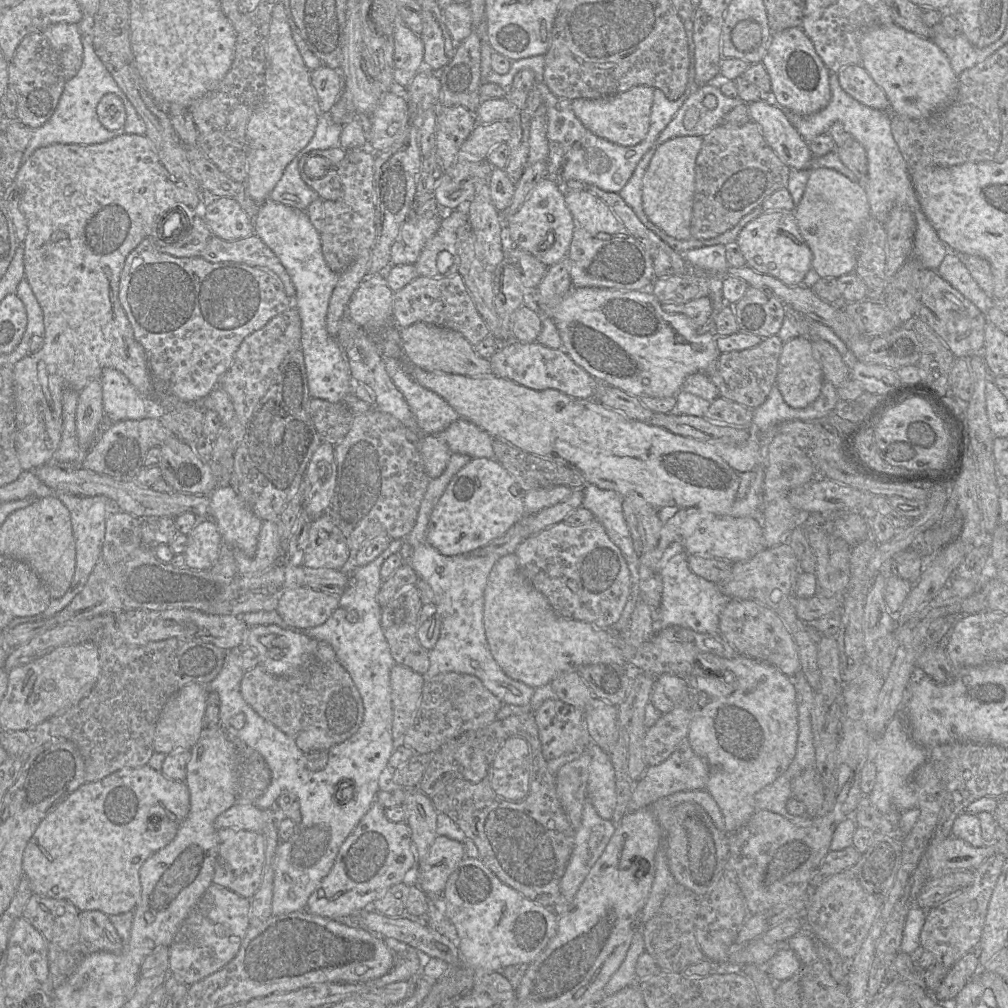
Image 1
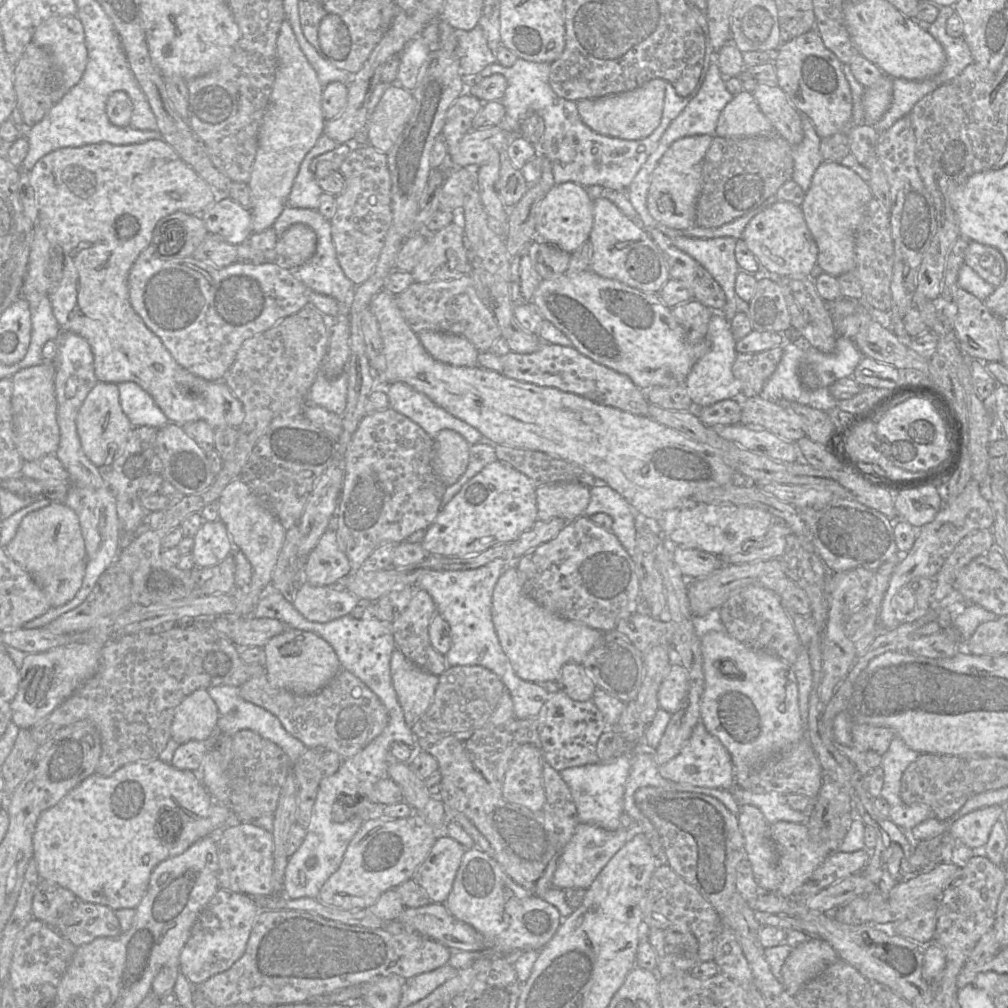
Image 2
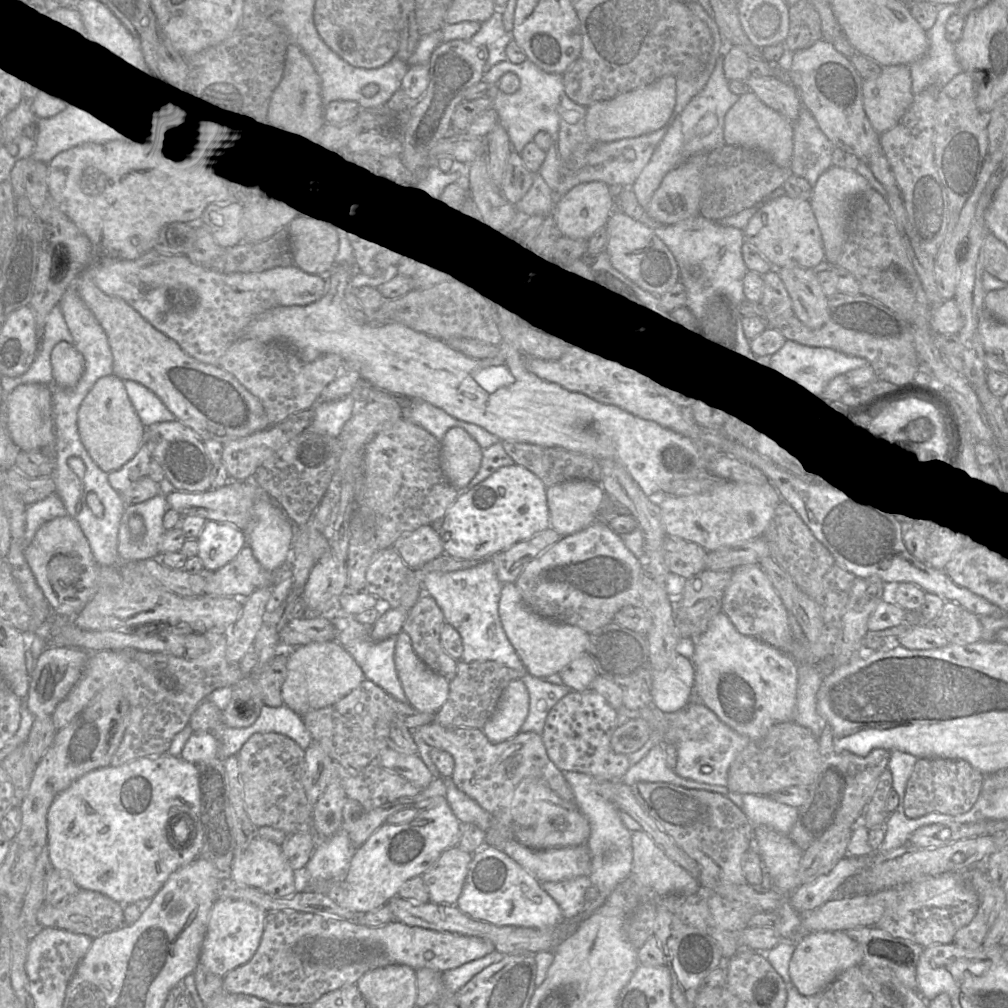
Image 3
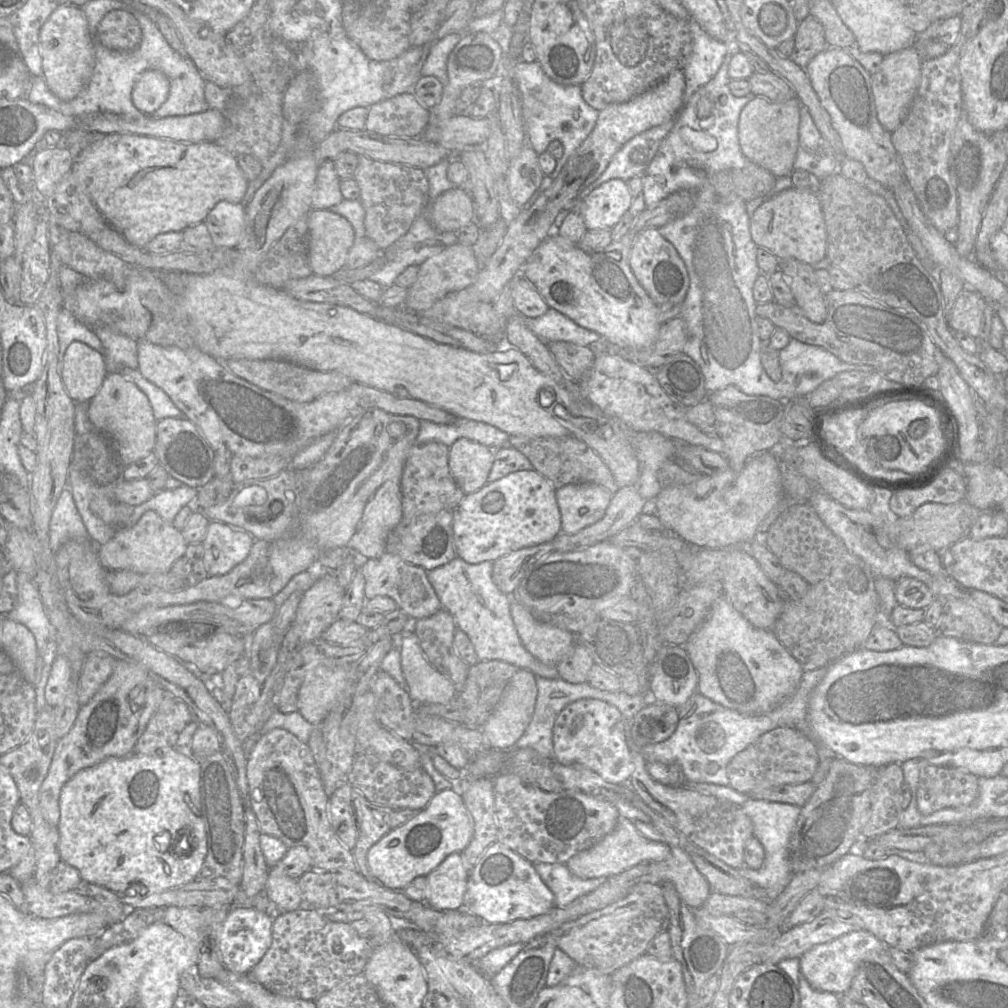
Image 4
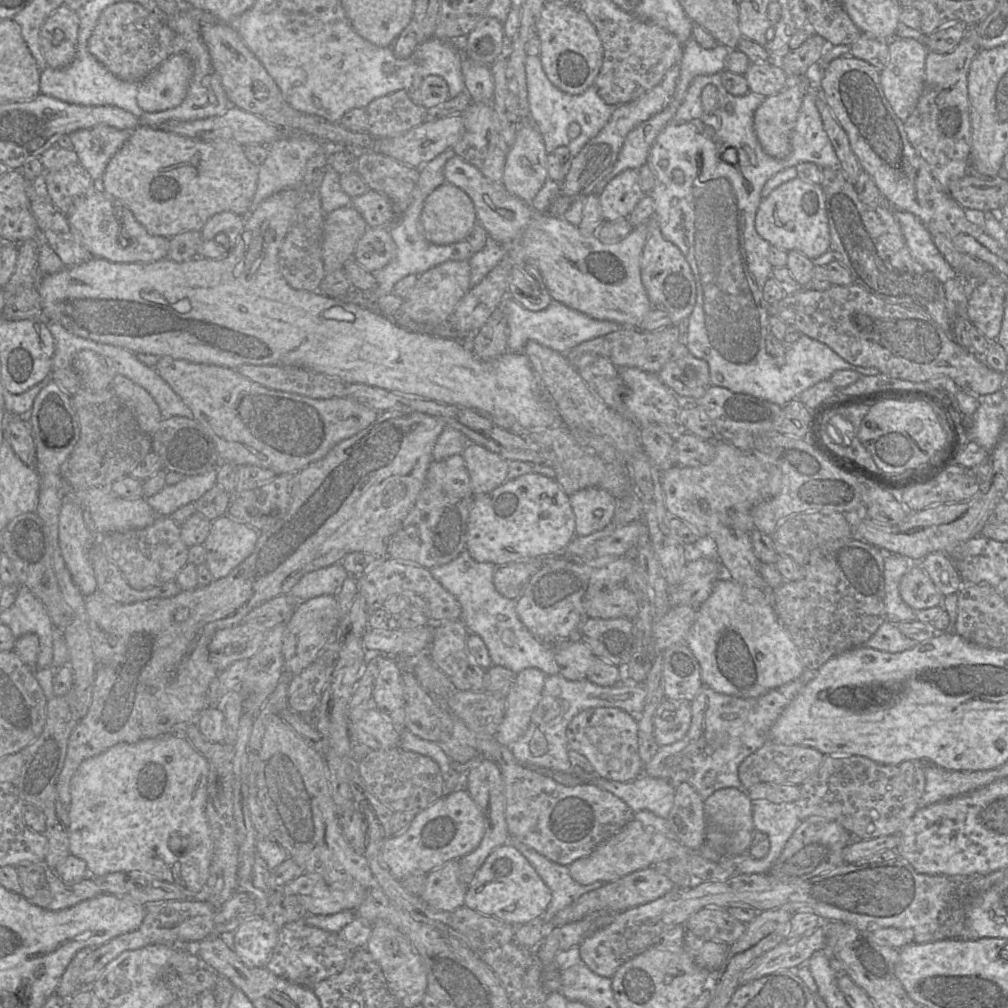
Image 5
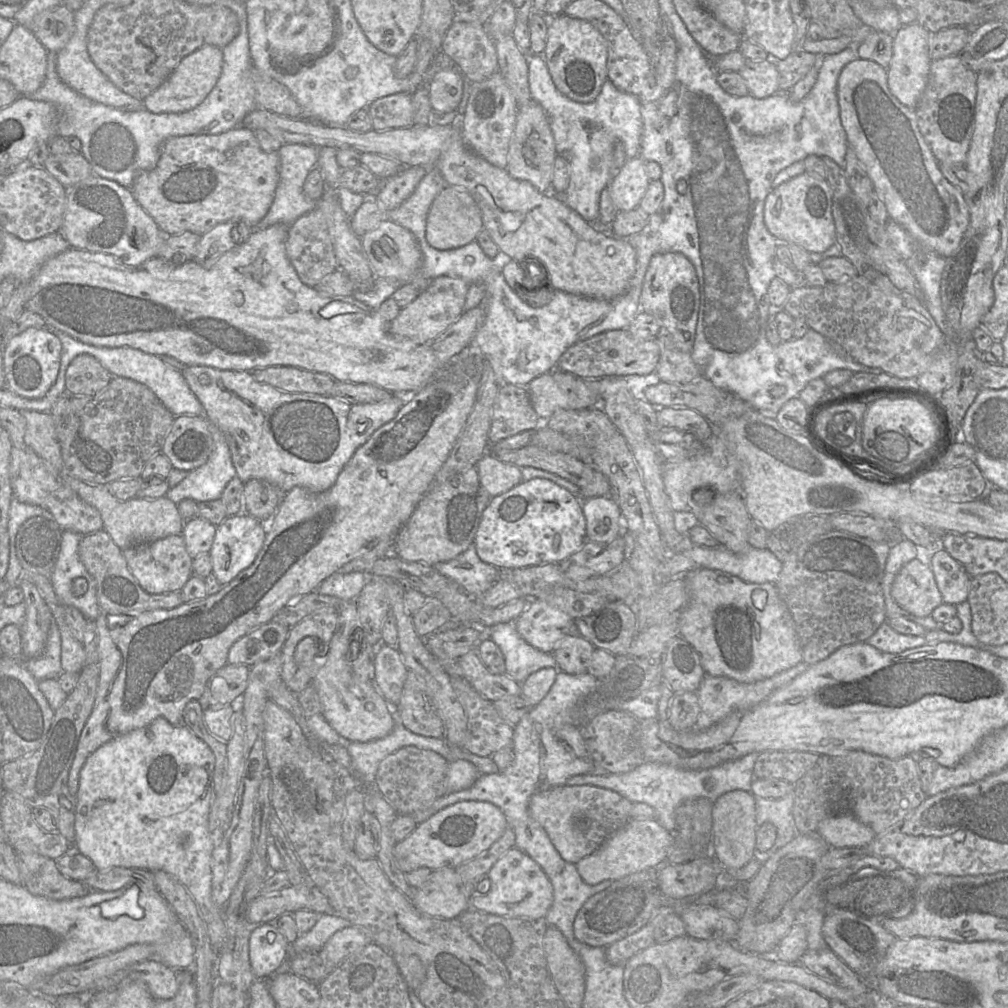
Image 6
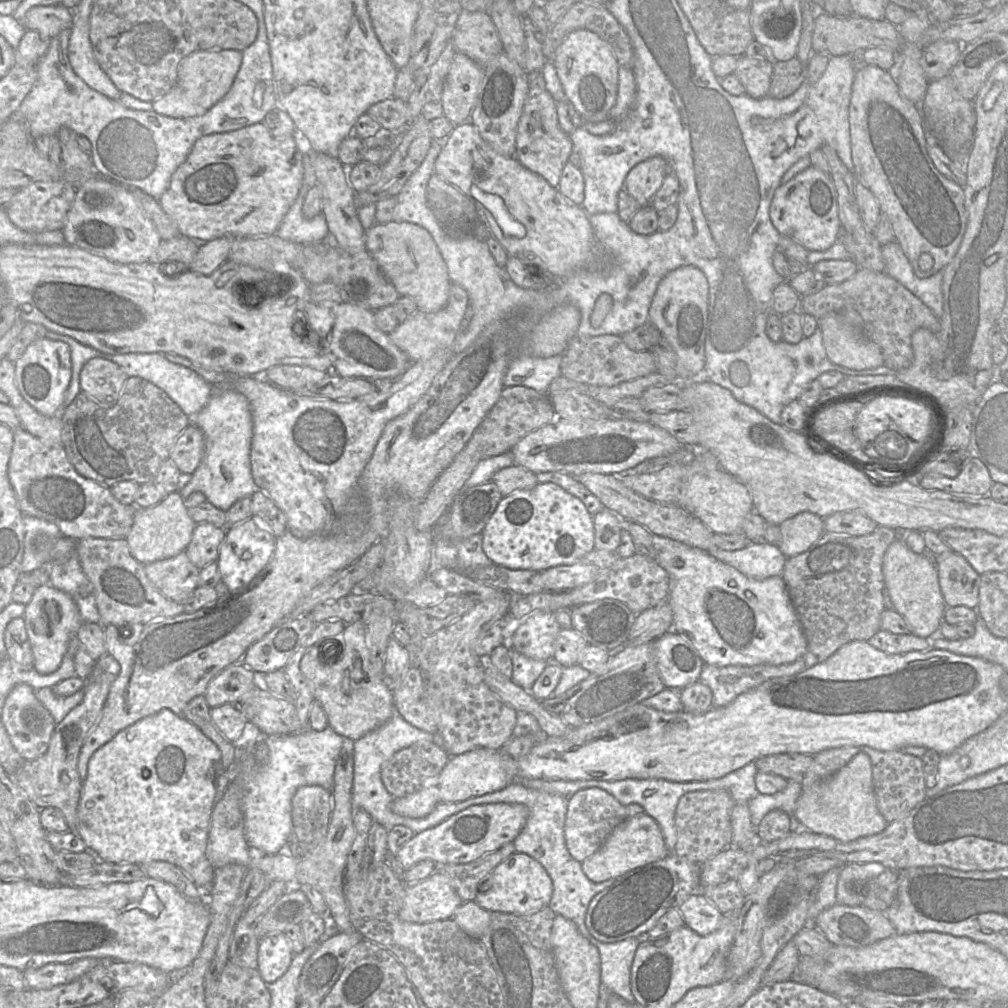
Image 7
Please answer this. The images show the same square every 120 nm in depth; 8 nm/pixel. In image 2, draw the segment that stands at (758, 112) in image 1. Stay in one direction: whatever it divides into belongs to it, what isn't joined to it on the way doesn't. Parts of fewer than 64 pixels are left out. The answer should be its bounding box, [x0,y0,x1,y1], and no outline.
[752,83,803,145]

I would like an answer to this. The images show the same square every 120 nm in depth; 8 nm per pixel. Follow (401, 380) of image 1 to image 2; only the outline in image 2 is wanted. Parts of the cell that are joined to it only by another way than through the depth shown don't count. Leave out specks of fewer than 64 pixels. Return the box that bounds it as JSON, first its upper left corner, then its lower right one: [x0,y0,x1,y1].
[383,382,483,445]

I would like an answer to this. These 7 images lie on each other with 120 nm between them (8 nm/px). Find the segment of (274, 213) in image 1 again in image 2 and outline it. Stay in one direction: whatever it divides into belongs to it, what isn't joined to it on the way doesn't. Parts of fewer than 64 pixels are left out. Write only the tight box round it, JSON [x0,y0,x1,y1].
[272,207,354,416]

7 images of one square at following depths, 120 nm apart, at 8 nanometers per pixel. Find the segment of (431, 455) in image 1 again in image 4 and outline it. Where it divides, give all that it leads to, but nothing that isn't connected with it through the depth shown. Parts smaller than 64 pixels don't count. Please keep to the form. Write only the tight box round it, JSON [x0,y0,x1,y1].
[448,438,494,494]

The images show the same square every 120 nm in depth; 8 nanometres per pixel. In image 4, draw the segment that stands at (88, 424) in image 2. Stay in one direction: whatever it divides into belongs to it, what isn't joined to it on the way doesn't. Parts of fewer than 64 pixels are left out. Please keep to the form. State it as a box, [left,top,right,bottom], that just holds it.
[87,373,157,467]

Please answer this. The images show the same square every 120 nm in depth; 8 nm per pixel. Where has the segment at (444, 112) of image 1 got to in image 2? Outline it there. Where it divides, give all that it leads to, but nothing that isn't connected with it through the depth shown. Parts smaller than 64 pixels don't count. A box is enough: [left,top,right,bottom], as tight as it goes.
[441,92,482,155]

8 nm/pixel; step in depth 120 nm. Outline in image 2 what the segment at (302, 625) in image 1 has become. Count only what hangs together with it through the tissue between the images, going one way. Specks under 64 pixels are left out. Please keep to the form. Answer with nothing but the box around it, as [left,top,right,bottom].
[292,582,360,622]

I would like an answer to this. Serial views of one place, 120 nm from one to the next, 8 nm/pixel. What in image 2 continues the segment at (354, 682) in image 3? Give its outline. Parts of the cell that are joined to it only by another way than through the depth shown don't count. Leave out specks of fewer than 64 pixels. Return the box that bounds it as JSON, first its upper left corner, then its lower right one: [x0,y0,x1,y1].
[263,628,343,695]

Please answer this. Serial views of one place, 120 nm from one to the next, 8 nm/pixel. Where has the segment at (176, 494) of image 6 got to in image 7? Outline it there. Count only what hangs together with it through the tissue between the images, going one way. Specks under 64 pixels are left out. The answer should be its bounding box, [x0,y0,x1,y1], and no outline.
[178,389,260,511]

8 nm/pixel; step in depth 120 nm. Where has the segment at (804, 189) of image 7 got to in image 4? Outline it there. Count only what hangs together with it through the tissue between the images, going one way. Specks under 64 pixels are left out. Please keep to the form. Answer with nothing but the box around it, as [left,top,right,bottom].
[750,187,827,265]

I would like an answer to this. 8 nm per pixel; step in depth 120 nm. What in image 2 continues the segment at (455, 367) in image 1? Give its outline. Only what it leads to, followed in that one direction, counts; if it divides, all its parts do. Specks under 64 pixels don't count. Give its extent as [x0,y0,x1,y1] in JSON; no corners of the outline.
[418,331,479,367]

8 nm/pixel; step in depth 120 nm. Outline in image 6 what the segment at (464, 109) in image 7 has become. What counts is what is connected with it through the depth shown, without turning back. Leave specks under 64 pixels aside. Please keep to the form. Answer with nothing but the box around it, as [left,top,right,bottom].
[426,67,465,112]

